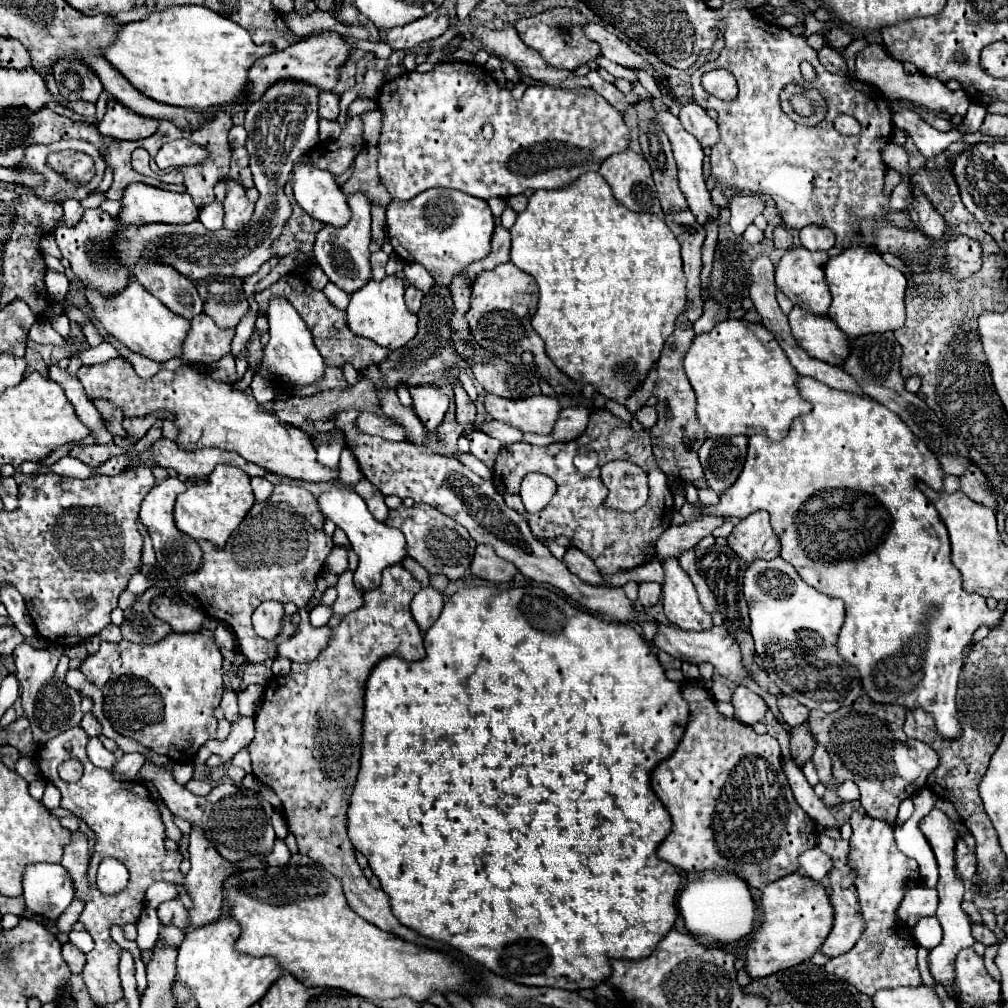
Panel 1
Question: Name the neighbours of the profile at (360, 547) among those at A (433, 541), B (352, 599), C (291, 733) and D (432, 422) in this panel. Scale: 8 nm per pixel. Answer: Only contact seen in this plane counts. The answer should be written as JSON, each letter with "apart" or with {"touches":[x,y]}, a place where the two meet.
{"A":{"touches":[401,532]},"B":{"touches":[354,584]},"C":{"touches":[381,577]},"D":"apart"}

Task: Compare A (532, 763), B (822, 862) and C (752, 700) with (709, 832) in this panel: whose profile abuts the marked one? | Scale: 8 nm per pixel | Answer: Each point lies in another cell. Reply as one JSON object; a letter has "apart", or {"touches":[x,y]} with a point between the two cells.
{"A":{"touches":[656,794]},"B":{"touches":[800,854]},"C":{"touches":[741,721]}}

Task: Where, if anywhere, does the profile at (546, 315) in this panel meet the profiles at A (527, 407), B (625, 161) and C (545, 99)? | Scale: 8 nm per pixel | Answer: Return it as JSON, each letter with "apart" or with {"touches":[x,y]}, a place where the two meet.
{"A":"apart","B":{"touches":[621,202]},"C":{"touches":[567,183]}}

